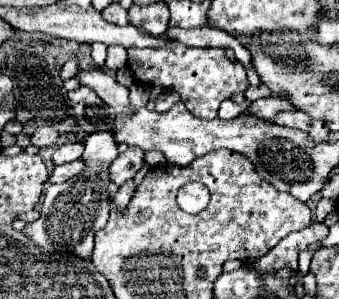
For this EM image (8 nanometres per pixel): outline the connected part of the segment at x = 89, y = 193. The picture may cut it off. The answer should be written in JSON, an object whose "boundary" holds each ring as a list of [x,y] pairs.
{"boundary":[[[99,131],[91,133],[83,145],[85,151],[81,159],[87,161],[87,169],[83,169],[83,173],[79,177],[73,177],[71,181],[51,185],[43,193],[41,217],[35,223],[27,223],[23,229],[23,233],[33,241],[33,245],[41,249],[41,253],[73,253],[77,257],[89,259],[95,233],[107,225],[111,203],[111,195],[107,191],[111,183],[109,165],[119,155],[117,143],[111,131]]]}

